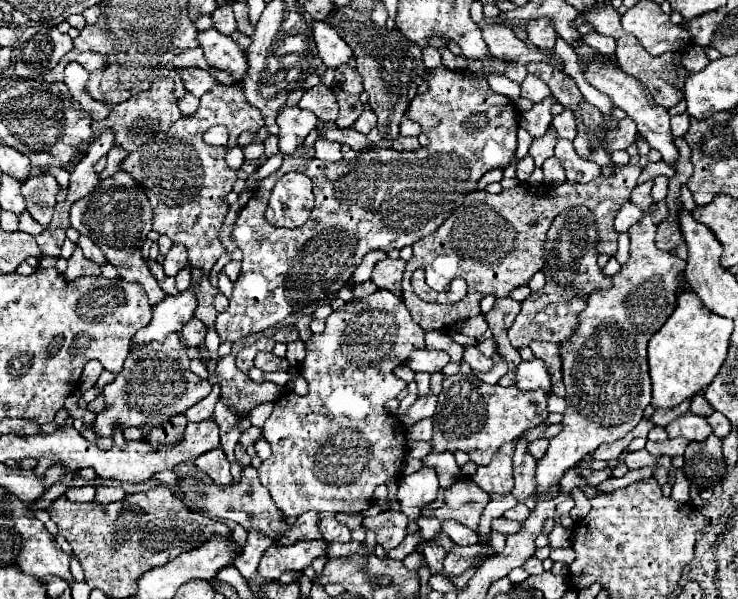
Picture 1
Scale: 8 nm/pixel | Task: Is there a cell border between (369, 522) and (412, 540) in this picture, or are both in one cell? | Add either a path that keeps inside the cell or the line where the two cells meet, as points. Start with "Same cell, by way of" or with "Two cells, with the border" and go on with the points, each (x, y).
Two cells, with the border (387, 552), (398, 547), (398, 545), (402, 543), (404, 537), (406, 537), (407, 534)

